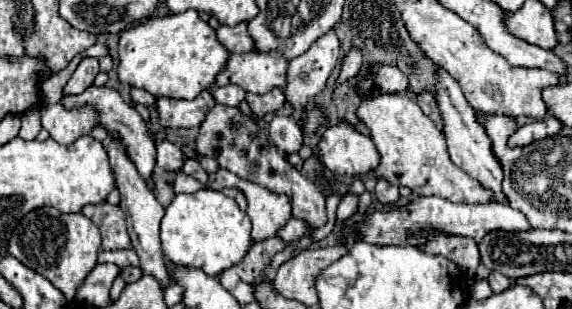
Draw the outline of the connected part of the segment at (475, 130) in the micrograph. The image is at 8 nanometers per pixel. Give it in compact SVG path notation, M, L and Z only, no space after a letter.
M438 69L438 77L440 77L440 81L438 81L436 101L438 101L438 107L442 111L442 119L444 119L444 137L446 137L446 143L448 143L450 159L462 171L466 171L472 179L476 179L484 189L490 189L494 203L504 203L506 195L502 193L502 165L494 157L490 137L486 135L484 127L480 127L480 123L476 121L474 109L464 99L460 85L444 69Z

